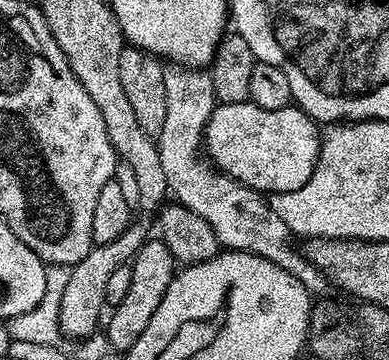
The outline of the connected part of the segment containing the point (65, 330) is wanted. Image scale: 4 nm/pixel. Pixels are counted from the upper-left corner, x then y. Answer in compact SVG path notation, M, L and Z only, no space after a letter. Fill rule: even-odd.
M137 224L129 225L118 240L114 240L105 246L93 245L82 260L68 270L66 292L62 292L62 304L60 305L60 333L65 339L81 338L87 340L97 333L96 325L101 325L102 315L106 310L104 297L106 296L106 280L118 268L129 265L135 259L136 253L144 247L146 235Z

